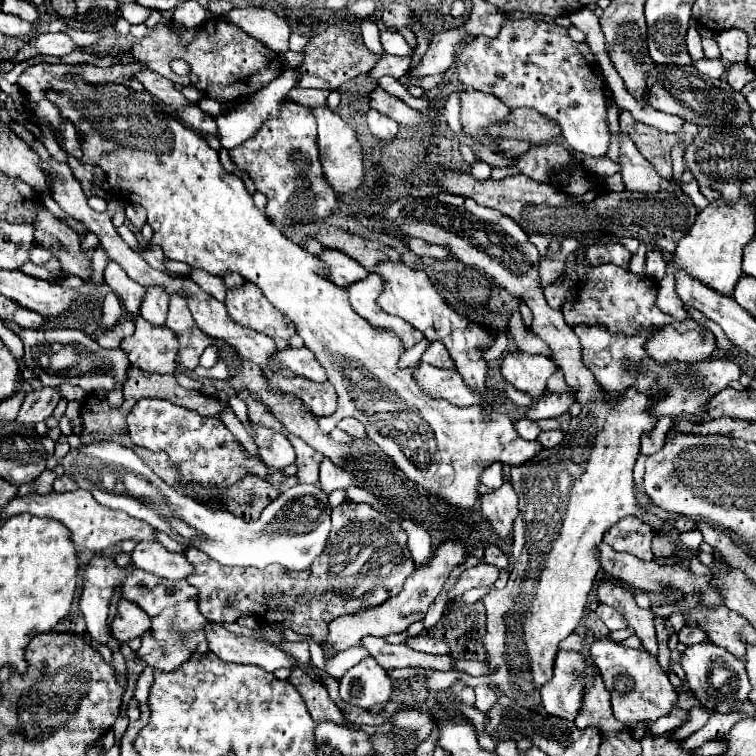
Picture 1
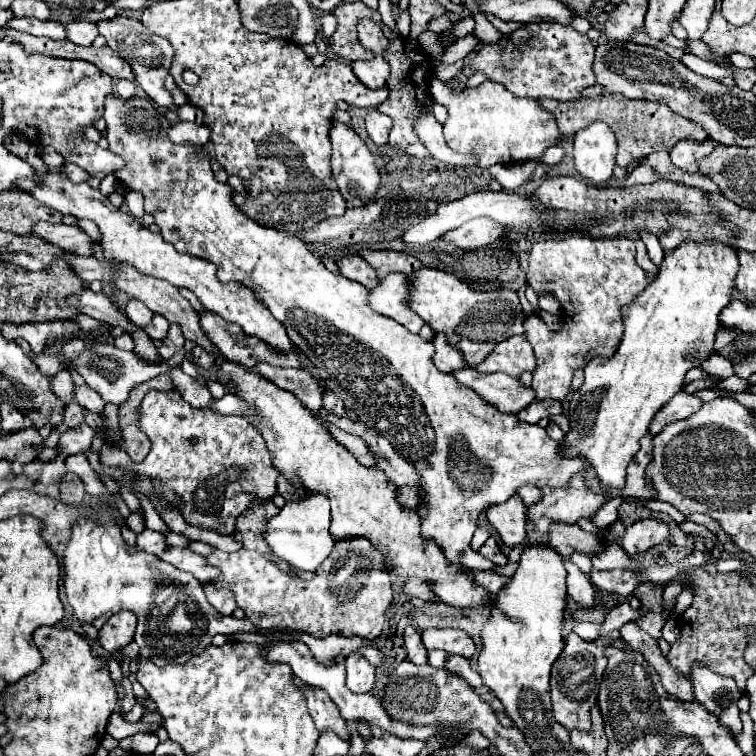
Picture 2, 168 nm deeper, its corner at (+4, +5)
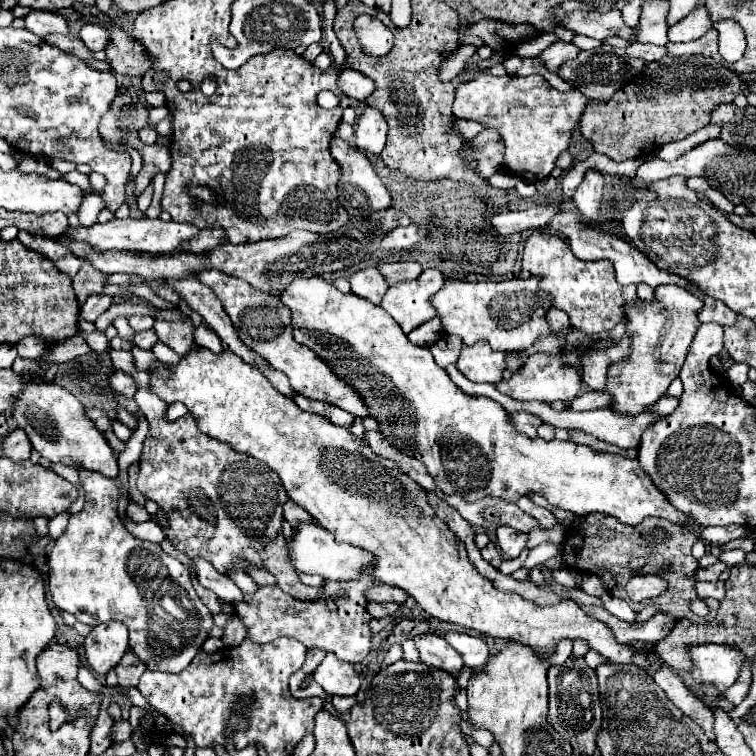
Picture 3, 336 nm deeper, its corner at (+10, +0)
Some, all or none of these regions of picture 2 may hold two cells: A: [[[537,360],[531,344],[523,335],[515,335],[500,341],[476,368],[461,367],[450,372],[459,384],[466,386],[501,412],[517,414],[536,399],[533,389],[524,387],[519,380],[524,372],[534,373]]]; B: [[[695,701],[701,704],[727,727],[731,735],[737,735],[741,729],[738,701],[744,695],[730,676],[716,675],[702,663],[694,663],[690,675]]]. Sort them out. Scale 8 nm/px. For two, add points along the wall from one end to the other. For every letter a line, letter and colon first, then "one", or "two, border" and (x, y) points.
A: two, border (477, 369), (484, 372), (503, 371), (518, 379)
B: one

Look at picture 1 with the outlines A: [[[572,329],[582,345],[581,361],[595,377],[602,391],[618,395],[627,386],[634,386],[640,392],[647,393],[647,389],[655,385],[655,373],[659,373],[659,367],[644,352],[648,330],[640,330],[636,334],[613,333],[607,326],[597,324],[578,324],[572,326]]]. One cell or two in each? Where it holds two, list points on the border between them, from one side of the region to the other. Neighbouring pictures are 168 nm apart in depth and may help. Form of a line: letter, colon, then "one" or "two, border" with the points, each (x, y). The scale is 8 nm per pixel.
A: one

